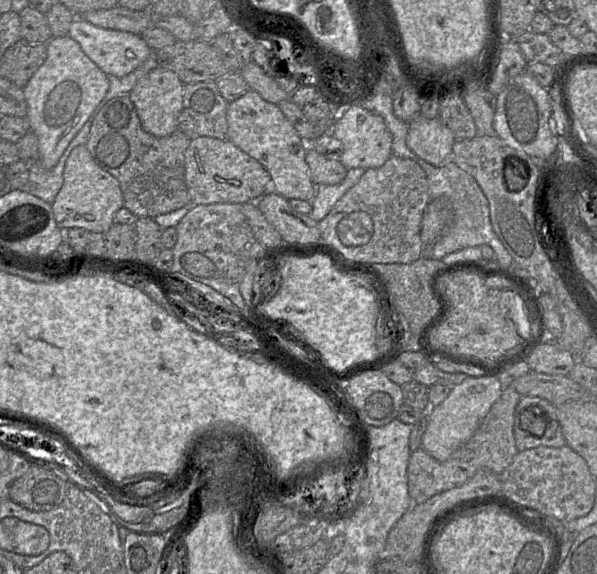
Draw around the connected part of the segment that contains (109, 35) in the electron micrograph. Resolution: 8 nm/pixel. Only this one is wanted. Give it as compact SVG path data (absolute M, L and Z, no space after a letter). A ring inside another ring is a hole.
M75 17L68 36L78 42L84 53L108 76L126 76L150 55L150 47L141 35L98 27L82 17Z

